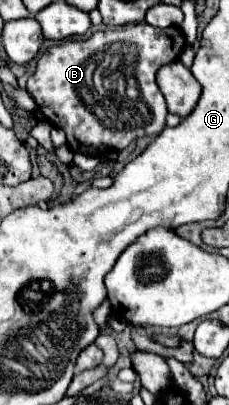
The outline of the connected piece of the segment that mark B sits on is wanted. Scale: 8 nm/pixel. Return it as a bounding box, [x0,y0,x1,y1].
[26,23,186,157]

